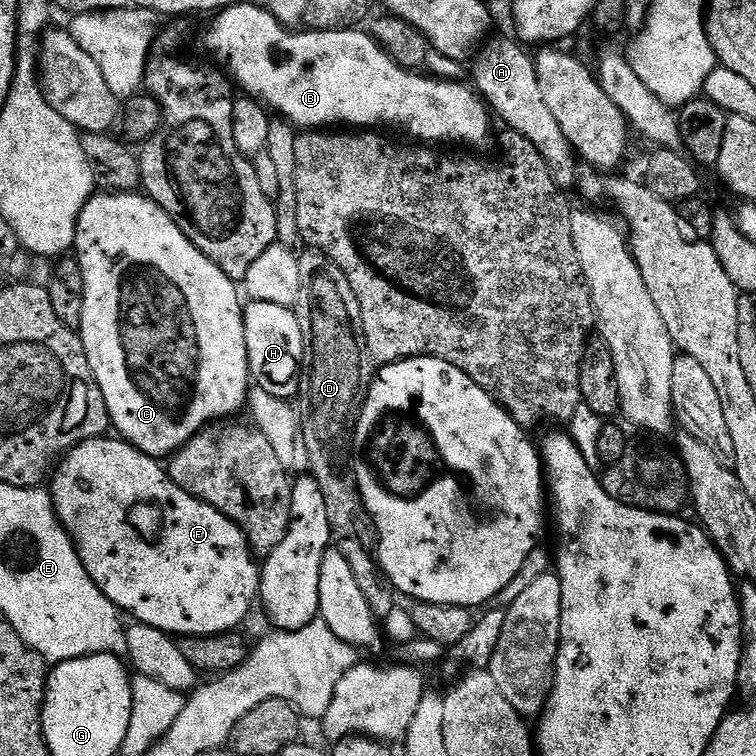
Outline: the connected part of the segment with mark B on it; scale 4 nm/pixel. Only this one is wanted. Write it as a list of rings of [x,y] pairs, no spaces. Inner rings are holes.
[[[234,2],[229,8],[220,9],[211,17],[212,25],[204,36],[204,44],[228,67],[227,75],[243,95],[259,100],[297,129],[328,130],[333,126],[351,126],[356,130],[376,130],[381,124],[384,128],[397,128],[413,136],[416,142],[487,142],[488,131],[492,128],[488,121],[490,109],[470,88],[453,80],[403,68],[367,31],[341,28],[339,32],[296,32],[300,30],[278,23],[267,8],[256,4]]]

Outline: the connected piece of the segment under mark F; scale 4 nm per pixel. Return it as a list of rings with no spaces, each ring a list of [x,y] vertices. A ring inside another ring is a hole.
[[[101,438],[98,440],[87,440],[77,444],[68,455],[57,463],[54,475],[51,477],[50,495],[52,504],[56,508],[56,517],[60,519],[64,529],[68,532],[68,537],[76,545],[76,553],[82,558],[90,578],[110,598],[110,602],[120,609],[121,613],[128,612],[133,617],[133,621],[154,626],[158,630],[171,634],[173,637],[182,636],[222,636],[225,632],[239,629],[240,623],[248,616],[252,604],[257,603],[260,594],[260,578],[262,569],[255,564],[254,553],[248,546],[248,540],[244,537],[244,531],[236,525],[226,514],[222,514],[214,506],[186,494],[182,486],[178,486],[166,471],[165,465],[159,459],[147,456],[145,452],[139,452],[133,444],[128,444],[119,438]]]

